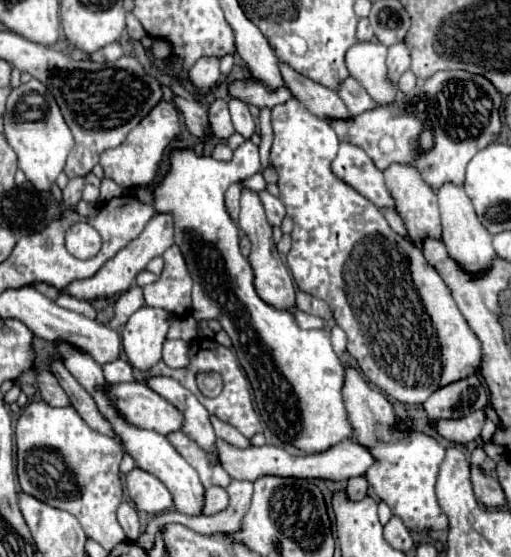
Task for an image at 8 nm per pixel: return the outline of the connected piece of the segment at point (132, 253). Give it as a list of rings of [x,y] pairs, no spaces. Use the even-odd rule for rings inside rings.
[[[155,215],[147,227],[143,229],[143,233],[133,239],[127,247],[123,247],[113,259],[109,259],[93,277],[89,279],[81,279],[81,281],[73,281],[69,283],[67,287],[61,289],[61,293],[65,295],[71,295],[75,299],[83,299],[83,301],[93,301],[93,299],[109,299],[113,295],[119,295],[119,293],[125,293],[133,279],[137,277],[139,271],[143,271],[147,267],[147,263],[153,259],[153,257],[159,257],[163,255],[165,249],[169,249],[173,245],[173,223],[171,223],[171,215]]]

